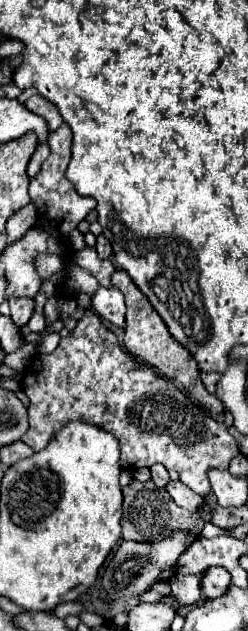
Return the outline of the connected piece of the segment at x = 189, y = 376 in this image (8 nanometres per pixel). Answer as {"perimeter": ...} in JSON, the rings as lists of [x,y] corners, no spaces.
{"perimeter":[[[115,270],[111,276],[113,286],[117,286],[123,296],[125,296],[125,304],[127,304],[127,320],[125,320],[125,348],[129,354],[137,356],[139,360],[143,360],[145,364],[157,368],[161,374],[165,374],[167,378],[177,380],[183,388],[189,390],[189,394],[211,414],[217,416],[223,412],[223,404],[217,400],[217,396],[209,394],[199,378],[199,368],[195,358],[191,356],[189,350],[185,350],[167,330],[165,322],[161,320],[161,316],[155,312],[155,308],[149,304],[149,300],[145,298],[145,294],[133,284],[133,280],[129,278],[127,272],[123,270]]]}

